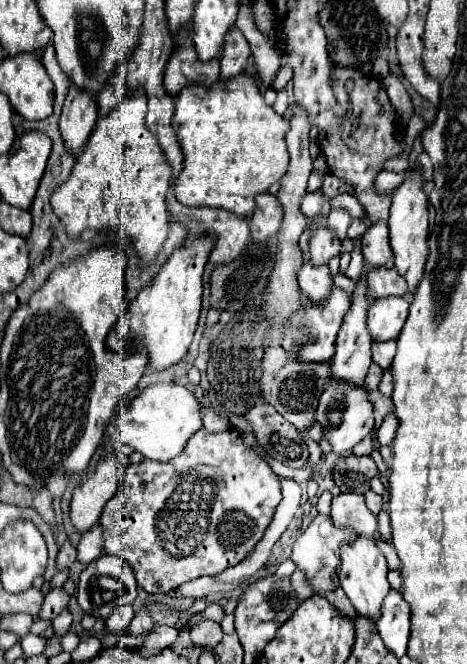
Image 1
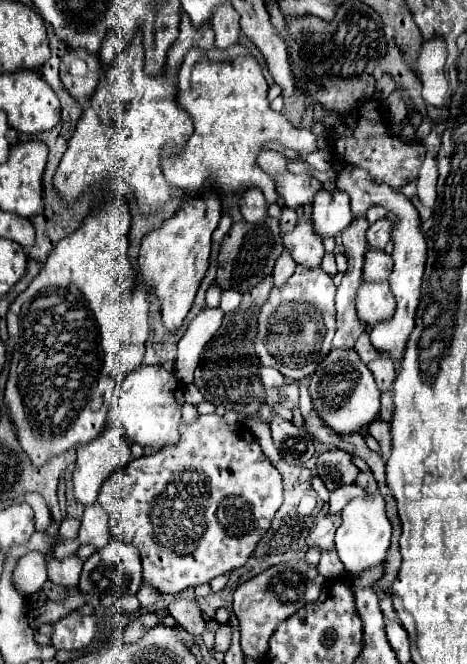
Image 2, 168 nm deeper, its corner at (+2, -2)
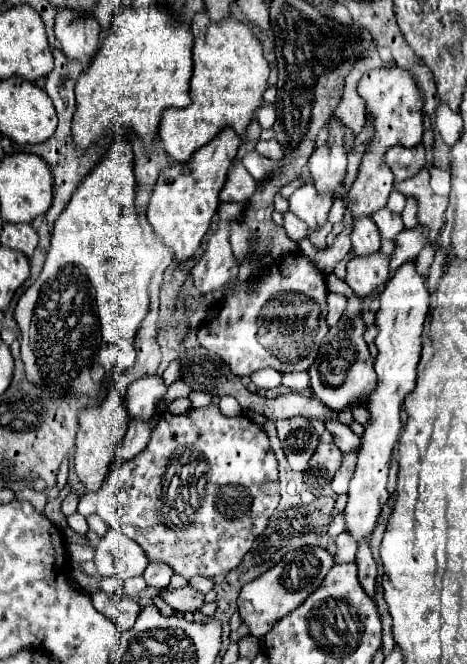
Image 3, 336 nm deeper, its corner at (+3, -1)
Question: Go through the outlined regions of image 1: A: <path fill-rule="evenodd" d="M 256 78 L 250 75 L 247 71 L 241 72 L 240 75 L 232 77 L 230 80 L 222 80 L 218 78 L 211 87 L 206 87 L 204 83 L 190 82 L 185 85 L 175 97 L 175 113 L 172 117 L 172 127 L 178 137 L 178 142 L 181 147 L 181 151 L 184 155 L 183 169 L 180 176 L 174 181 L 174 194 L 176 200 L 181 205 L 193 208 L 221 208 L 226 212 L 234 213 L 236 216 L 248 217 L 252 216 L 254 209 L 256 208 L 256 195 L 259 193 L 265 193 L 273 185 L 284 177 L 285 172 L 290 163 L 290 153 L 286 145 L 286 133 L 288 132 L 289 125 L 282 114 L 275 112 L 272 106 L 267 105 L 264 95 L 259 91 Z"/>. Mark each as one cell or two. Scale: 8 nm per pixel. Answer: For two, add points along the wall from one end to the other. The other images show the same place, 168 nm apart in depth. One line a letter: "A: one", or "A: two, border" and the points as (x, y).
A: one

